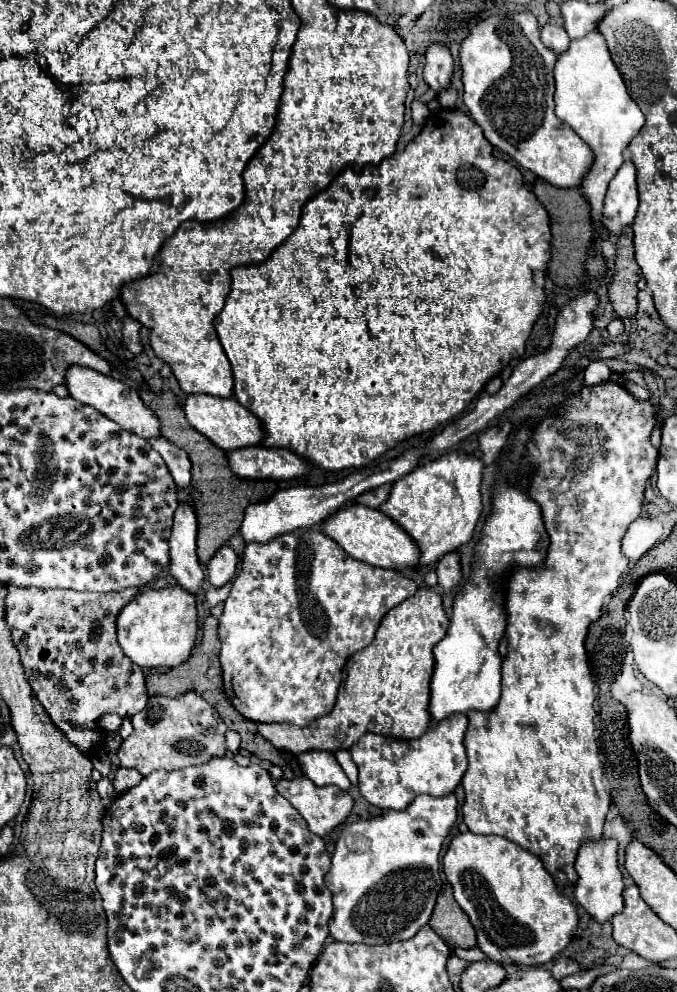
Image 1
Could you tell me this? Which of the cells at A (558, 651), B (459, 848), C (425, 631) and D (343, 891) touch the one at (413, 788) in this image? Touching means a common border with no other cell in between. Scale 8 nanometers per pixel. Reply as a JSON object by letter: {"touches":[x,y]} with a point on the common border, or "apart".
{"A":{"touches":[465,748]},"B":"apart","C":{"touches":[389,737]},"D":{"touches":[415,797]}}

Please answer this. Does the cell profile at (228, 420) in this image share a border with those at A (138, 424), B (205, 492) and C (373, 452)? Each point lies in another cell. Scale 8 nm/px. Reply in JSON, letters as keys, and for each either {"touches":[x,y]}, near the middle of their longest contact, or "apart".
{"A":"apart","B":{"touches":[199,431]},"C":{"touches":[253,415]}}

